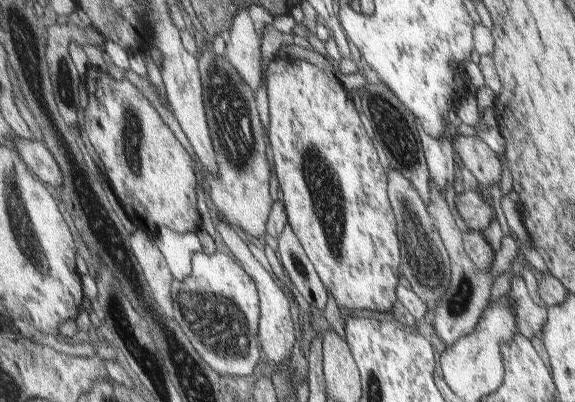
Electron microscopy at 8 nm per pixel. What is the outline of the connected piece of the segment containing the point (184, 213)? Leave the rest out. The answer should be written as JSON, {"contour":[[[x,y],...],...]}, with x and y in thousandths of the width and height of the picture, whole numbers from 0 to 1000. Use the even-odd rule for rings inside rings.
{"contour":[[[158,167],[151,177],[150,221],[155,259],[143,281],[141,306],[153,346],[181,410],[183,443],[193,463],[205,505],[226,552],[270,577],[273,567],[297,567],[313,582],[341,577],[350,560],[346,495],[343,495],[343,435],[332,383],[308,346],[294,308],[280,291],[254,236],[228,206],[221,192],[205,201],[186,177]]]}

